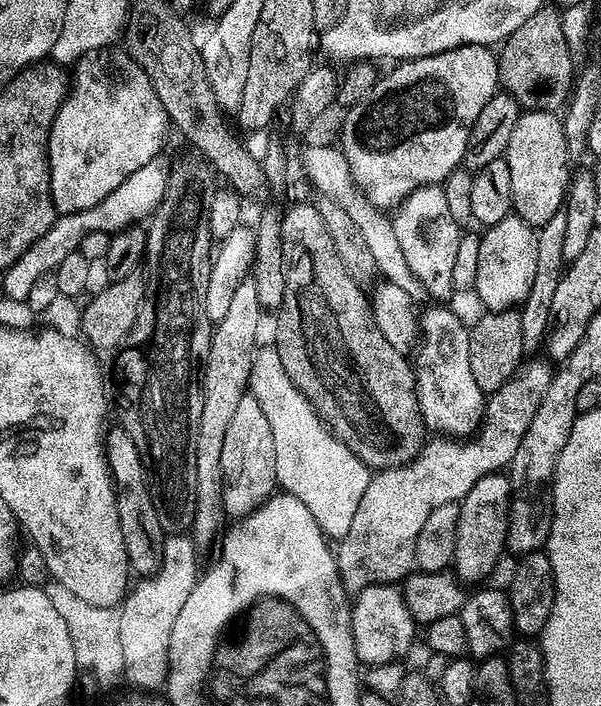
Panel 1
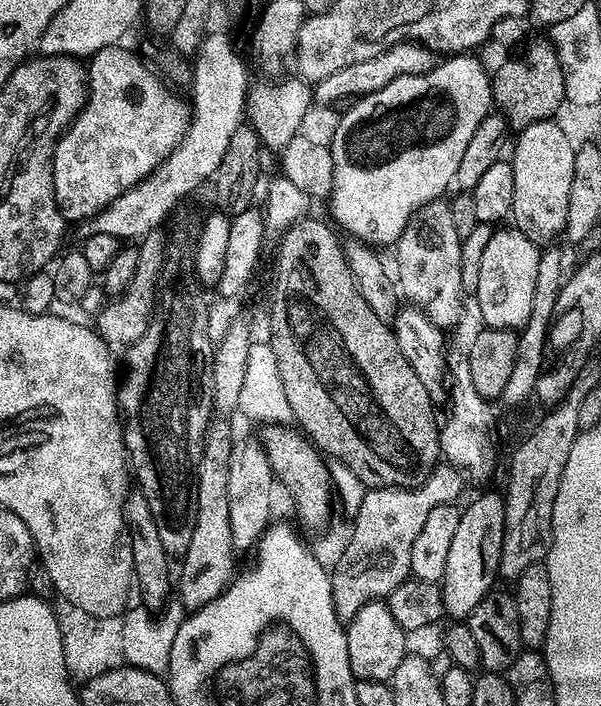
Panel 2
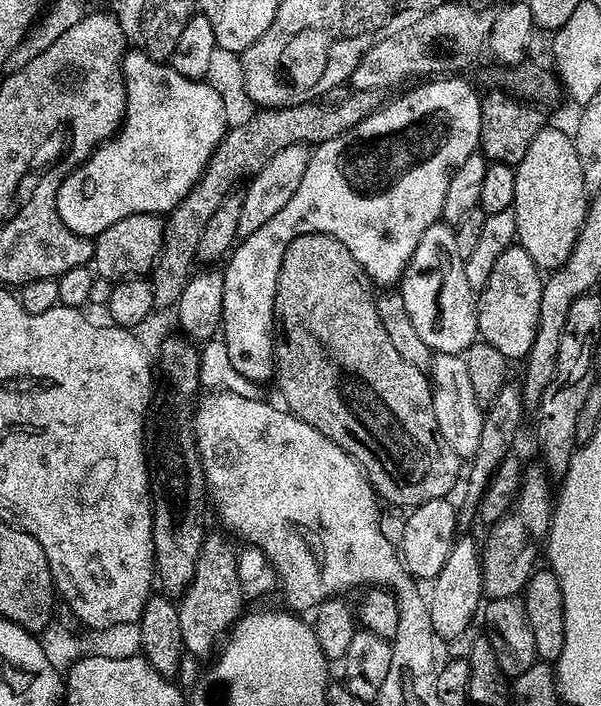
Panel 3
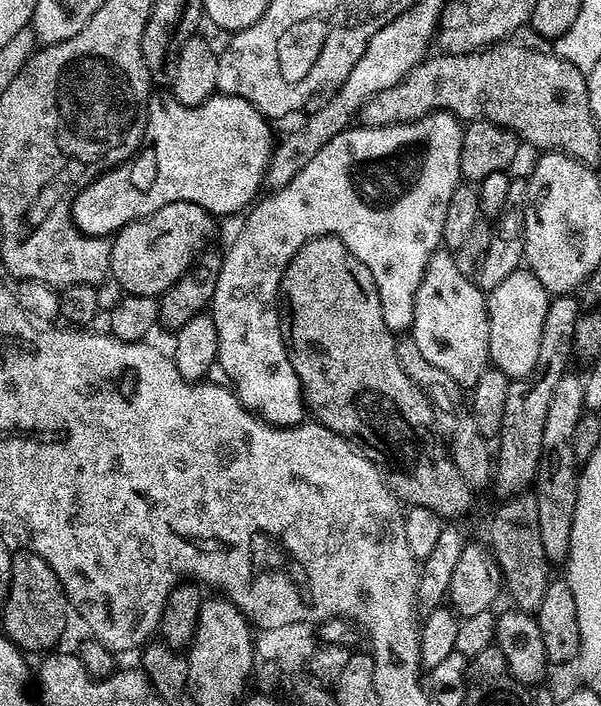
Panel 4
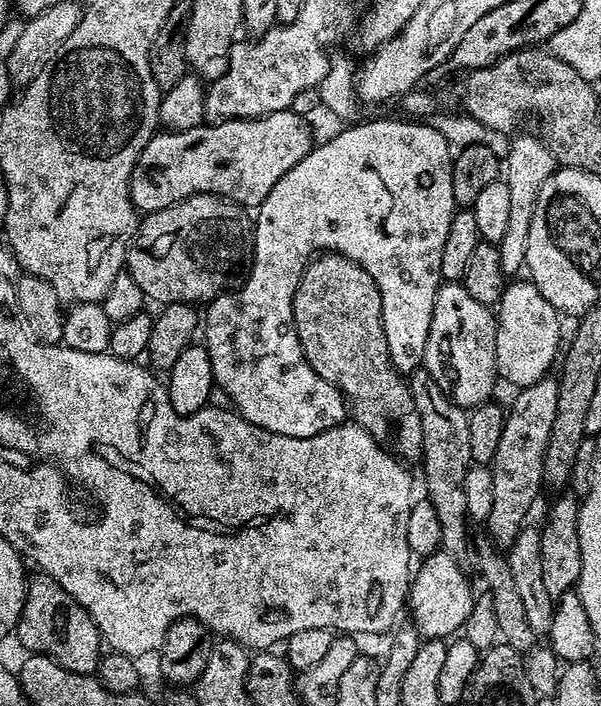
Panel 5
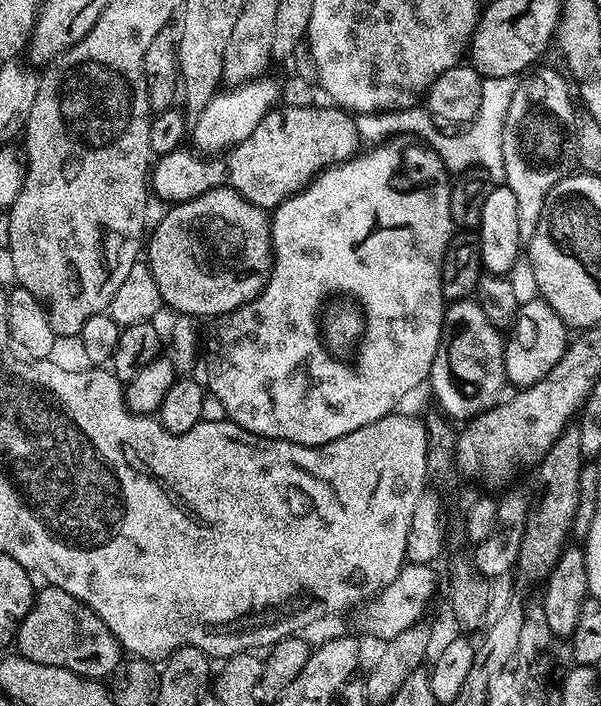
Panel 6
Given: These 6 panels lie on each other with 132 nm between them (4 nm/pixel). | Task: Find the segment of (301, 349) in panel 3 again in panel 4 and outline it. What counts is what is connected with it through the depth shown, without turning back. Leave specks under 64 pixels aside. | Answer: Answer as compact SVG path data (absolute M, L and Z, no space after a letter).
M315 236L312 240L304 243L302 250L298 250L298 254L294 254L294 258L290 258L290 262L282 274L280 291L282 293L283 303L286 305L287 319L288 316L292 319L292 325L287 325L286 328L288 356L292 360L294 374L298 374L298 378L300 379L300 389L304 391L304 403L307 411L311 415L313 412L316 415L313 417L319 423L323 424L325 428L329 428L334 434L338 434L344 440L348 441L371 464L377 465L381 473L383 473L382 475L385 479L385 484L388 485L389 491L395 493L401 503L410 505L411 507L434 510L442 520L462 519L460 517L469 510L472 504L473 489L462 478L462 474L458 473L458 466L454 466L445 441L444 444L440 441L439 434L441 435L441 433L438 431L438 417L432 410L432 403L428 401L426 394L422 394L422 390L418 390L418 386L414 386L414 382L410 382L406 370L402 370L402 366L398 366L398 354L396 353L397 337L386 326L386 318L382 314L382 302L378 294L378 286L374 282L370 270L366 270L366 266L362 266L362 262L358 262L356 255L338 237Z

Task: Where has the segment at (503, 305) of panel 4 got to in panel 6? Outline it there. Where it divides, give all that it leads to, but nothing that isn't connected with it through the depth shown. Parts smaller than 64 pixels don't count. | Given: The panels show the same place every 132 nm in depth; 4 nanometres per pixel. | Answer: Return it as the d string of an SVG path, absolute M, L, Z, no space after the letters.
M542 298L525 299L520 313L507 329L504 341L504 365L506 381L513 389L529 388L546 378L562 358L570 343L570 329L564 319Z

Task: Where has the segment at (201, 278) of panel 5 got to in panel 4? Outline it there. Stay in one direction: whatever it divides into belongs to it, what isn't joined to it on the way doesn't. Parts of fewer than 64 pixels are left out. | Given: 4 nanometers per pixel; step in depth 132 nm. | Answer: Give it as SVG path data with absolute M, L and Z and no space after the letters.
M170 202L170 206L162 206L162 210L154 210L152 216L130 222L111 237L112 249L108 267L110 276L117 280L124 294L159 298L168 287L178 282L178 278L182 278L182 274L186 274L196 257L201 256L211 245L208 243L212 240L212 223L212 213L194 202Z

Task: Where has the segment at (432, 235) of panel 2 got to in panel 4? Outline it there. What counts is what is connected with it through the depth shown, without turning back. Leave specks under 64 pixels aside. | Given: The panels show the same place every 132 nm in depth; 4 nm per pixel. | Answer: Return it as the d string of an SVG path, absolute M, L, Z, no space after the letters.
M438 250L426 266L414 298L410 339L418 342L418 350L422 350L422 355L433 366L450 374L458 385L476 384L490 366L490 322L485 293L473 277L458 270L458 262L451 251Z

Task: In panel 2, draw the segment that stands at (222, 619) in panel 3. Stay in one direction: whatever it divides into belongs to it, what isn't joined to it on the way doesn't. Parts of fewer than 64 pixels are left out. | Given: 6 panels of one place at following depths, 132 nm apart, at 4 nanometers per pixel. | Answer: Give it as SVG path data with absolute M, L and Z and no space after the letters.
M211 433L205 441L196 475L198 486L198 514L194 522L194 538L190 550L182 557L184 564L178 568L178 600L185 609L197 610L228 590L234 579L237 553L233 549L230 528L227 476L230 474L233 445L222 436Z

